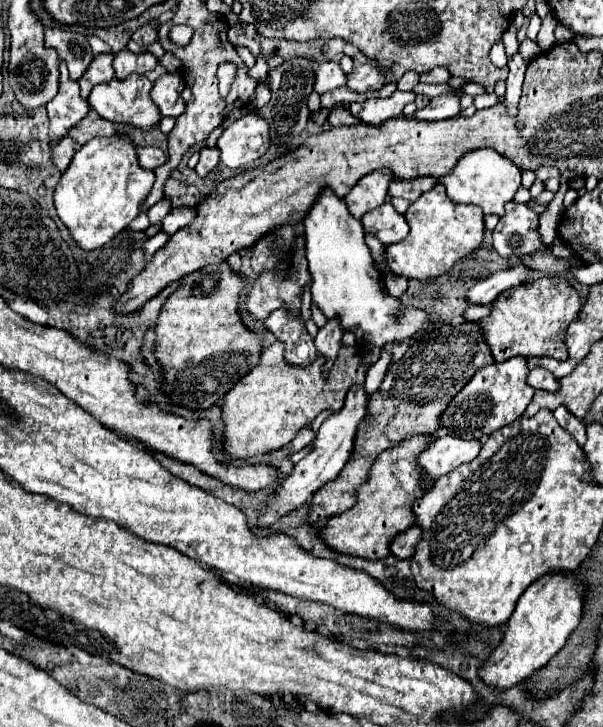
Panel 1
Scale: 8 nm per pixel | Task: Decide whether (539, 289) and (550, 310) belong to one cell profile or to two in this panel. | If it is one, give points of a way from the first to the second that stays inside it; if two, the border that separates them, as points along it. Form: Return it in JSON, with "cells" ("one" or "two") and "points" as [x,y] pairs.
{"cells":"one","points":[[546,298]]}

